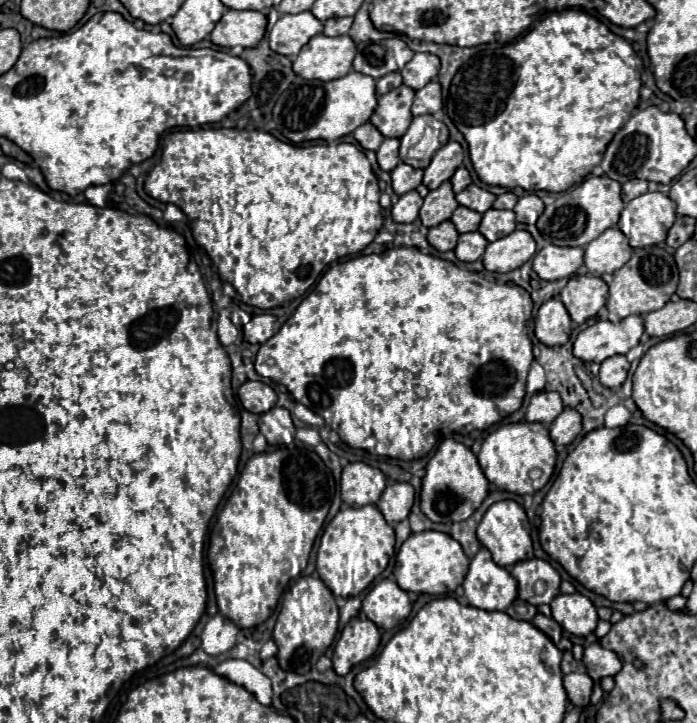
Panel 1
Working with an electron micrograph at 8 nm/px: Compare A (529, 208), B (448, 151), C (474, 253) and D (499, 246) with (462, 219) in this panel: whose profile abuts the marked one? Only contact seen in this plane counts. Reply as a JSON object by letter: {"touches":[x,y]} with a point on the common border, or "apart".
{"A":"apart","B":"apart","C":{"touches":[468,231]},"D":"apart"}

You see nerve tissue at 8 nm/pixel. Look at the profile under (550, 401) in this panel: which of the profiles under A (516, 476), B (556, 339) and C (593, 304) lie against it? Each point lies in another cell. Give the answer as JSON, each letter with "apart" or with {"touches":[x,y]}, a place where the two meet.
{"A":{"touches":[537,421]},"B":"apart","C":"apart"}

